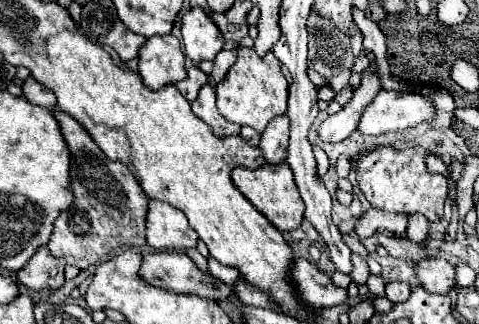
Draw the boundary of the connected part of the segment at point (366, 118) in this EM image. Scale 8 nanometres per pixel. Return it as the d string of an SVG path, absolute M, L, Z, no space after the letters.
M381 91L361 115L357 131L365 135L381 135L389 131L403 131L423 121L433 121L437 109L431 97L421 93Z

